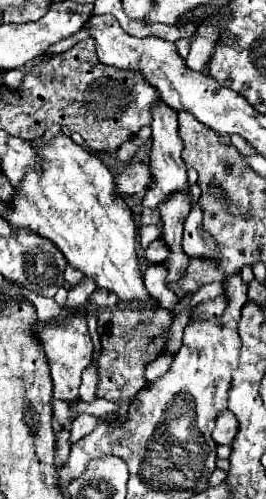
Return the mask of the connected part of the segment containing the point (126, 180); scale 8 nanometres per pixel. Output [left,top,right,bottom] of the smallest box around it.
[116,162,152,194]

